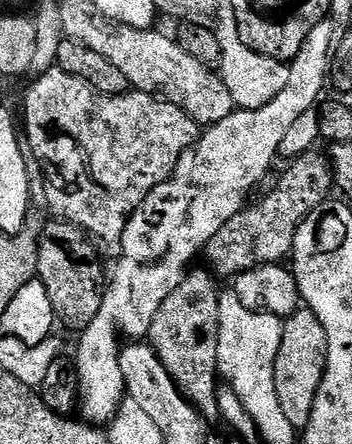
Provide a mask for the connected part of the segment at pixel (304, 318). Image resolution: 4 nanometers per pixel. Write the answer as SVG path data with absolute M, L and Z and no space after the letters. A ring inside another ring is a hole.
M299 309L285 320L282 328L282 344L276 357L276 391L284 413L293 416L294 411L309 408L313 404L318 386L322 383L322 374L326 372L326 335L324 325L314 312Z

